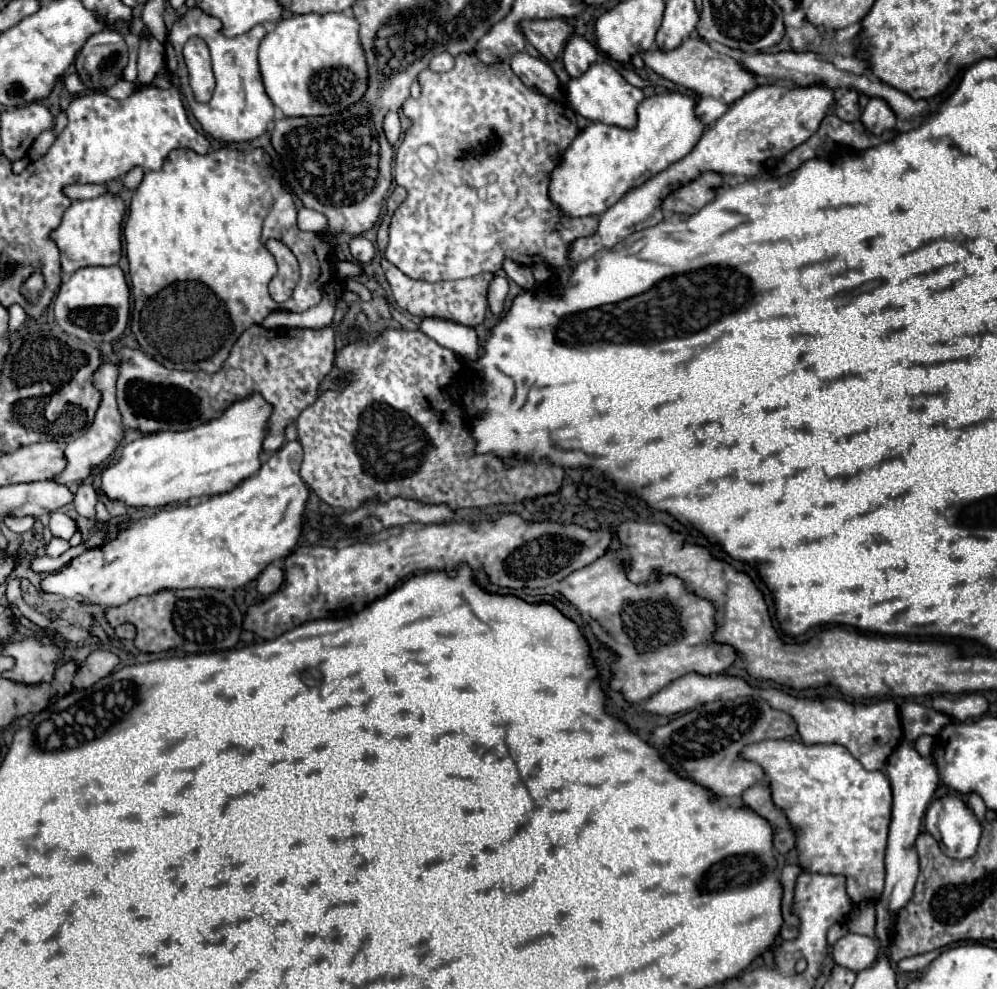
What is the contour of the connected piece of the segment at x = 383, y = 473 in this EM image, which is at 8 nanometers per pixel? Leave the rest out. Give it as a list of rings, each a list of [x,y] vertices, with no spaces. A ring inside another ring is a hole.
[[[387,327],[371,345],[357,337],[339,349],[335,365],[347,379],[351,377],[351,381],[341,387],[341,391],[325,391],[297,417],[297,435],[305,451],[301,477],[327,505],[355,509],[375,495],[379,501],[405,497],[423,503],[447,503],[451,509],[463,509],[499,503],[513,505],[559,491],[563,481],[561,467],[541,461],[507,469],[495,455],[479,457],[473,453],[473,443],[463,421],[465,411],[445,393],[445,387],[459,371],[459,361],[453,351],[441,347],[419,329],[409,331]]]

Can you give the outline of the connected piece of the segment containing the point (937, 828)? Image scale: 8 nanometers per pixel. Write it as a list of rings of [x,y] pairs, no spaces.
[[[955,795],[935,799],[925,813],[925,829],[945,845],[947,855],[969,859],[979,845],[981,825],[973,811]]]

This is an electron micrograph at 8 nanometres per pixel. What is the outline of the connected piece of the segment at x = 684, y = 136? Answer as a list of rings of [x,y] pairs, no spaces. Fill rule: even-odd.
[[[685,93],[653,95],[639,103],[641,123],[633,129],[607,125],[601,121],[585,127],[573,145],[565,151],[551,177],[549,195],[567,217],[601,215],[615,205],[629,189],[639,187],[643,179],[657,175],[663,167],[679,161],[701,139],[707,125],[695,115],[697,99]]]

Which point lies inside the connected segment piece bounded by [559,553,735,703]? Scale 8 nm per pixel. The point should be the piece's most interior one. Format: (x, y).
(660, 631)

